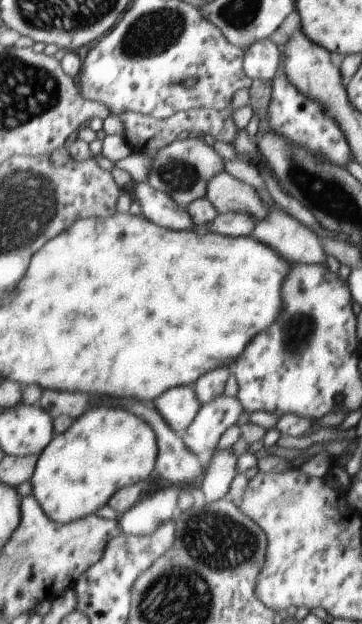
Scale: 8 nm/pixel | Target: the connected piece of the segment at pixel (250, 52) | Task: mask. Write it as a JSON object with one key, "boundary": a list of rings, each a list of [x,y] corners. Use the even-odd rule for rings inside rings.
{"boundary":[[[270,38],[253,41],[245,50],[242,59],[242,69],[252,81],[270,81],[279,69],[279,52]]]}

